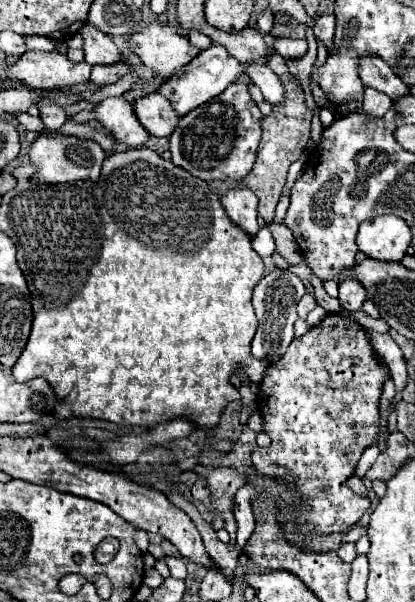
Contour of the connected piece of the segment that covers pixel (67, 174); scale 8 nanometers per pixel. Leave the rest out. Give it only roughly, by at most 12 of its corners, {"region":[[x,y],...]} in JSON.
{"region":[[38,135],[40,183],[98,181],[106,153],[92,139]]}

